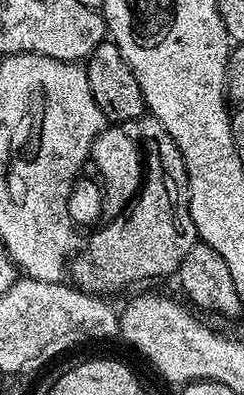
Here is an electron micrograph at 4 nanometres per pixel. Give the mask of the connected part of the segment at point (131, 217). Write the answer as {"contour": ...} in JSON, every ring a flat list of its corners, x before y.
{"contour":[[156,168,146,171,145,179,142,181,139,192,137,192,130,208,124,216,112,219,105,228,95,233,87,248,87,254,80,253,73,260,75,268,73,274,75,280,74,285,86,293,106,294,105,292,115,292,125,286,129,286,139,280,153,278,155,276,173,275,180,269,183,258,186,257,188,250,194,241,187,238,179,240,179,232,177,230,178,223,174,206,171,206,169,196,167,194,168,181,165,177,163,168]]}

